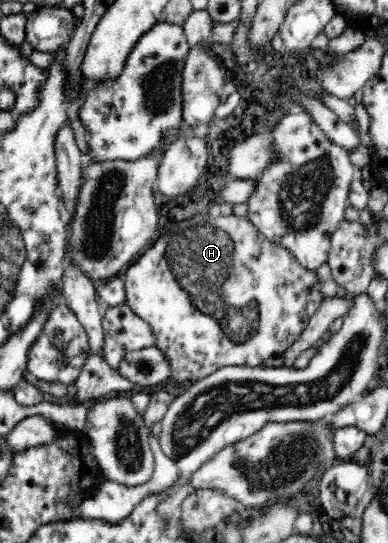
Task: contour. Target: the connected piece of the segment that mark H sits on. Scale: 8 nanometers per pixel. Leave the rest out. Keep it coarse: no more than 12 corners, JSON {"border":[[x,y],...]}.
{"border":[[246,217],[122,272],[168,377],[261,366],[325,297]]}

